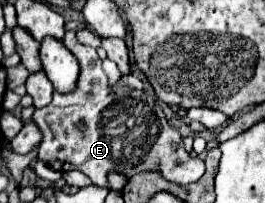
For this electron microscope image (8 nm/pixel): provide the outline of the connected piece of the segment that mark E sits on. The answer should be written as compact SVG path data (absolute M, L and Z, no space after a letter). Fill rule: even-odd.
M75 31L65 33L63 45L79 61L81 73L71 93L55 91L53 101L33 113L33 121L43 133L39 145L41 161L61 173L77 169L101 187L107 185L109 171L119 171L127 177L141 171L159 171L165 179L179 185L193 183L205 173L203 159L191 157L185 151L183 137L167 123L151 93L137 89L121 91L119 83L109 89L97 51L79 43ZM77 123L83 123L83 127L77 127Z

